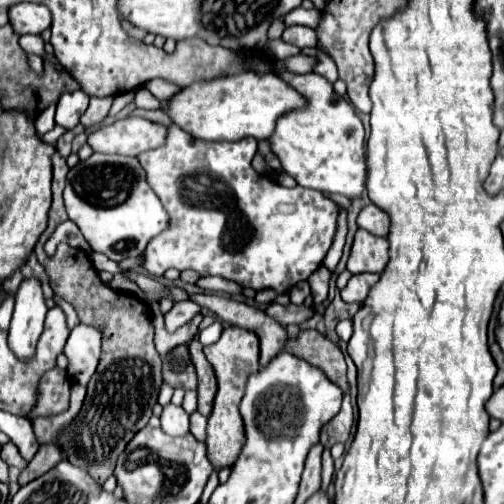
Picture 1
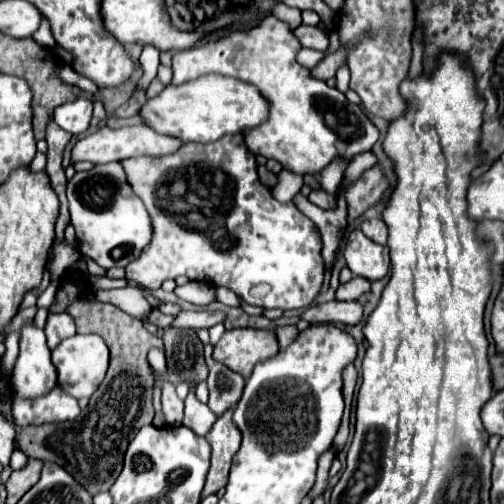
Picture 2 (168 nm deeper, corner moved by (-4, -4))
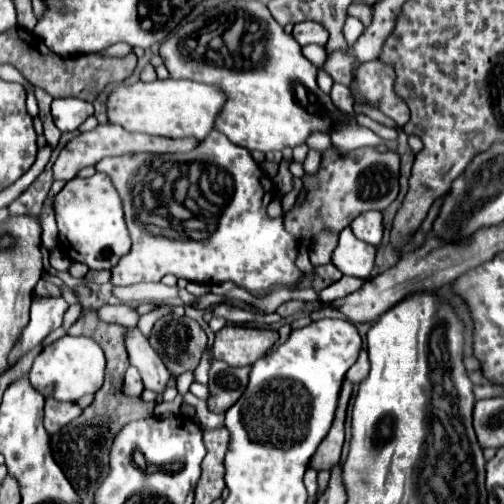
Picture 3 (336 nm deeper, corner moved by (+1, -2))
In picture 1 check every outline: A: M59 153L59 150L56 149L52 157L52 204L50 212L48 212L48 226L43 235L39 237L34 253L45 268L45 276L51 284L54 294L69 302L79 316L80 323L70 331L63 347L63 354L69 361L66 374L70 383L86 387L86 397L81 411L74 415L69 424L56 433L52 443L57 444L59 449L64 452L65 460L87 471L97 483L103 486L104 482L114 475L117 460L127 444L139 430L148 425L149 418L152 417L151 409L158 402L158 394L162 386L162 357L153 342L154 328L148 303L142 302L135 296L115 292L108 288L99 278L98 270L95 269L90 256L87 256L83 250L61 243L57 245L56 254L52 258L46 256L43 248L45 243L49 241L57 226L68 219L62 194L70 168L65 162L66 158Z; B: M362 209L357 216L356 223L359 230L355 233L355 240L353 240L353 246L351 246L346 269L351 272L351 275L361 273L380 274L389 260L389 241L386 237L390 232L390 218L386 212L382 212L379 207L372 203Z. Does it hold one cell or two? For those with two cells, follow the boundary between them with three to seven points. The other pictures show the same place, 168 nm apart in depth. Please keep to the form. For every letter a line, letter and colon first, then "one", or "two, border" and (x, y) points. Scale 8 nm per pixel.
A: two, border (80, 323), (93, 325), (101, 334), (99, 361), (88, 379), (87, 387)
B: two, border (359, 228), (366, 229), (374, 235), (385, 237)

